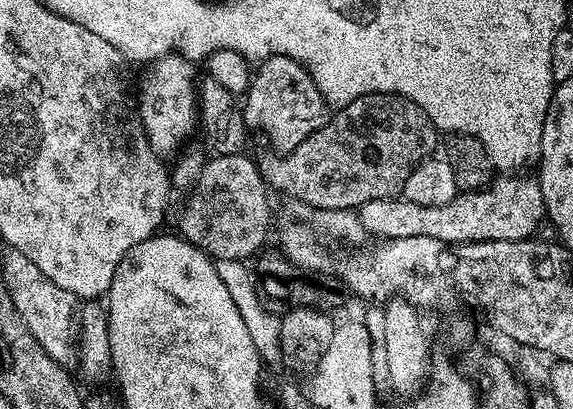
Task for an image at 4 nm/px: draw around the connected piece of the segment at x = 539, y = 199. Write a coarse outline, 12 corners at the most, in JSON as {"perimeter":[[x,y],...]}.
{"perimeter":[[508,173],[446,205],[366,201],[377,240],[449,245],[530,239],[546,219],[539,178]]}

